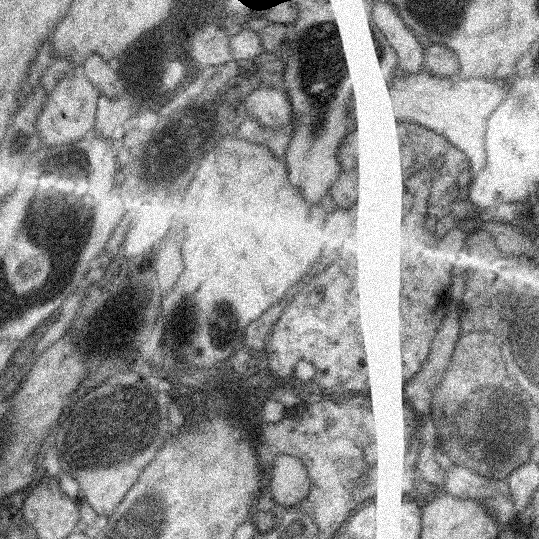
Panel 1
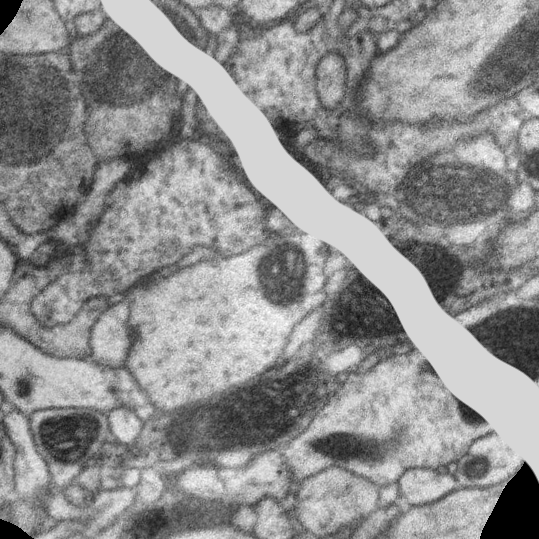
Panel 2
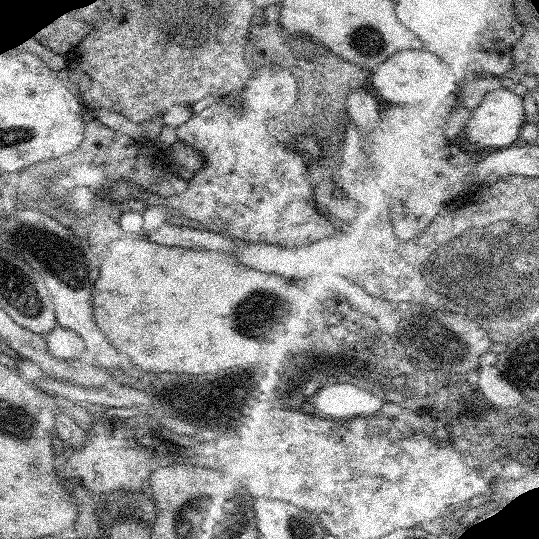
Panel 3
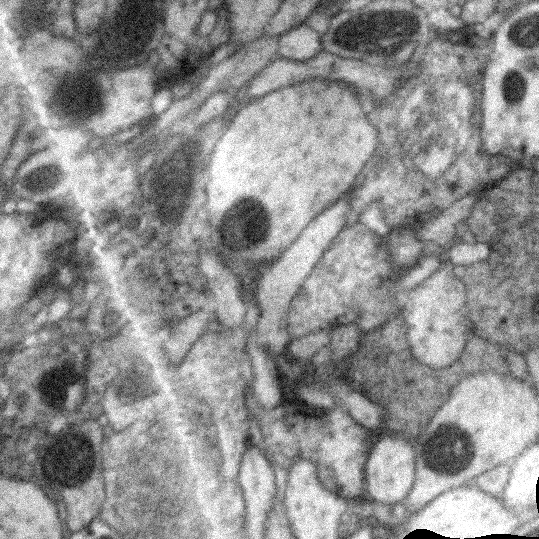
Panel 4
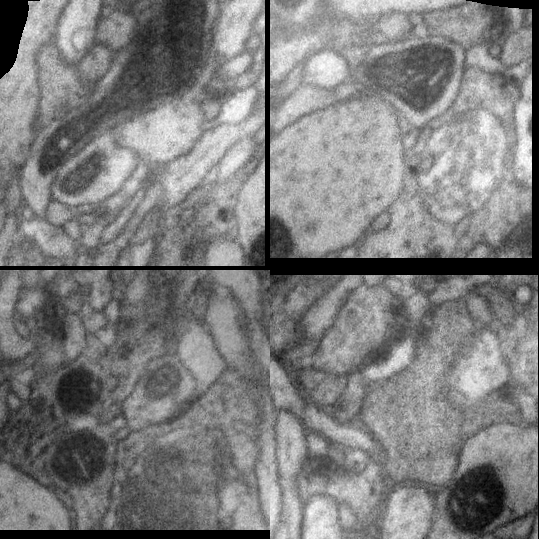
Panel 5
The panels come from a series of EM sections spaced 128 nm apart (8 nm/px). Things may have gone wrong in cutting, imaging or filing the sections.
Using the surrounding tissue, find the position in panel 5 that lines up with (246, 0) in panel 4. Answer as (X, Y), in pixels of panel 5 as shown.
(286, 28)

